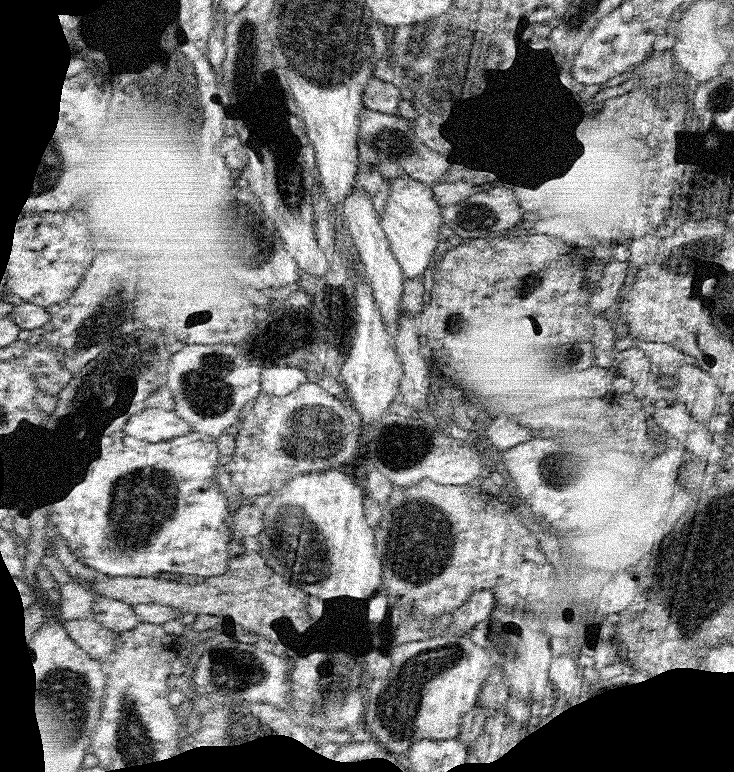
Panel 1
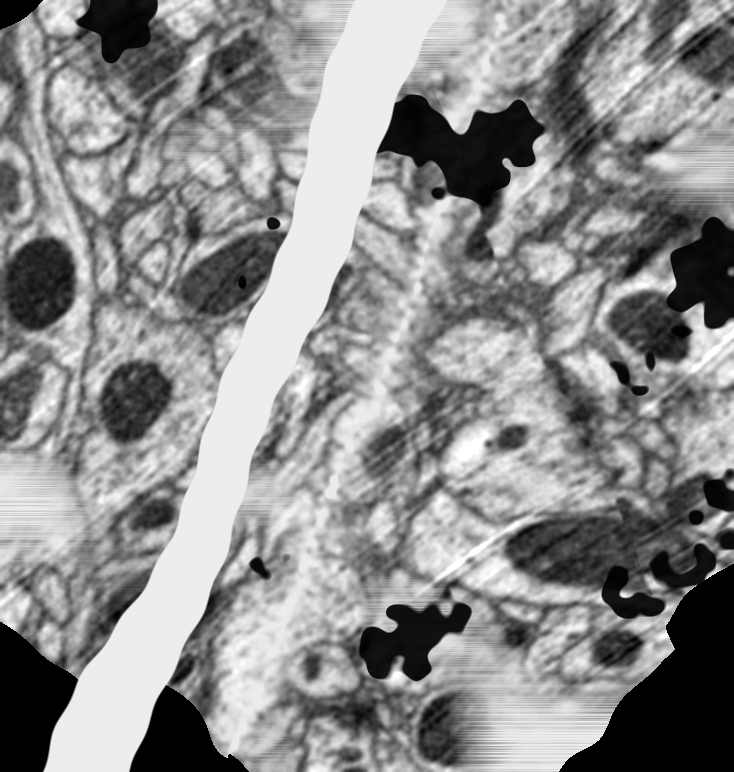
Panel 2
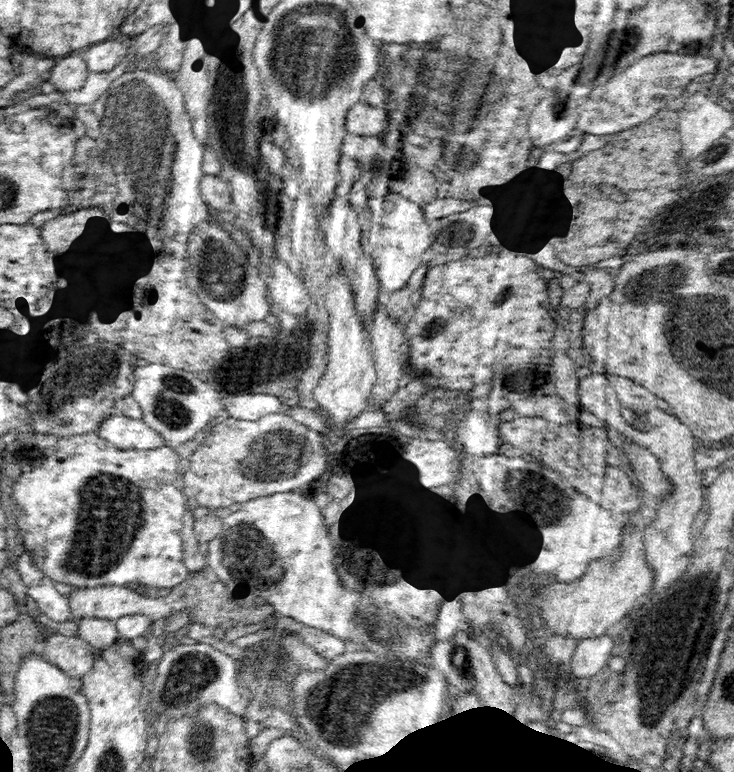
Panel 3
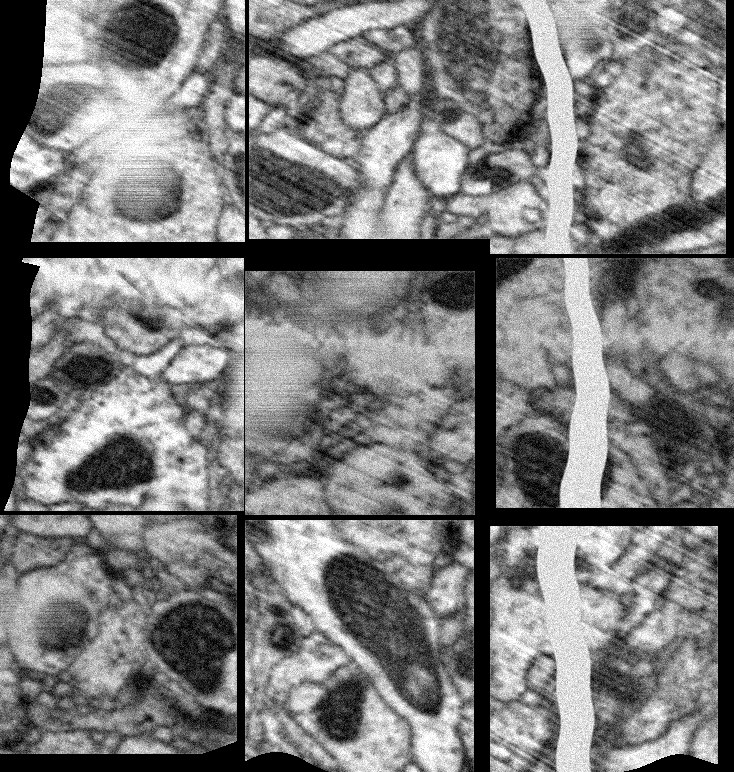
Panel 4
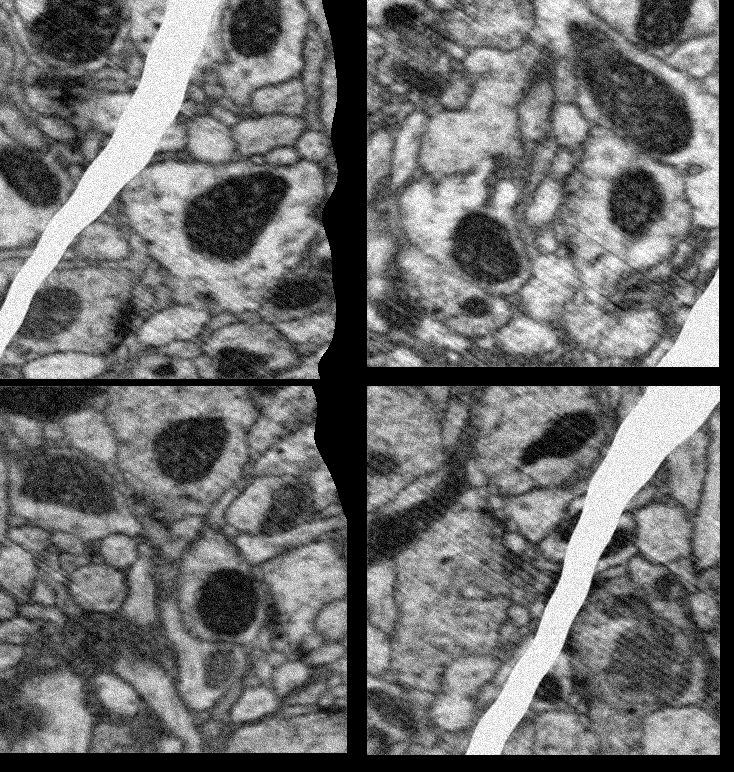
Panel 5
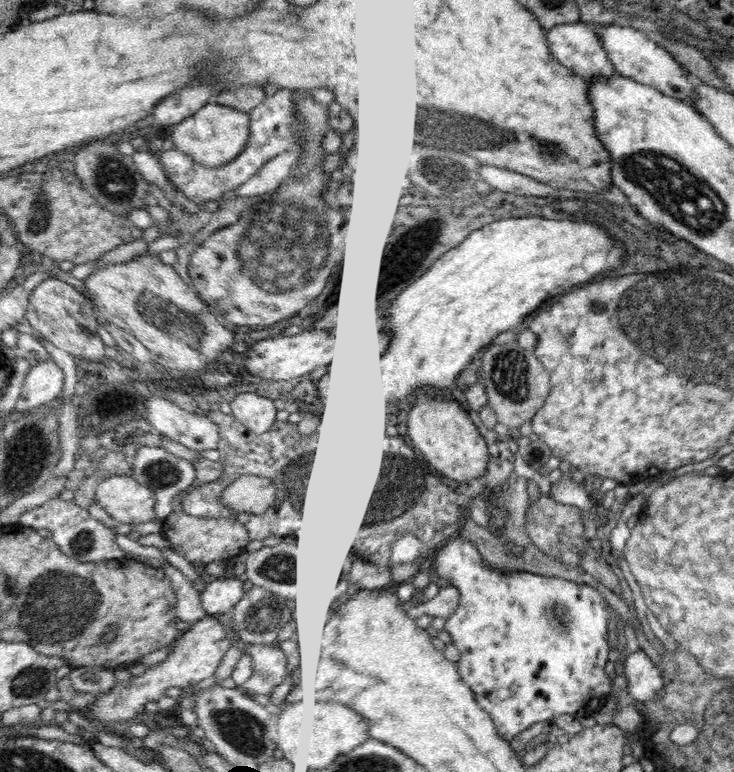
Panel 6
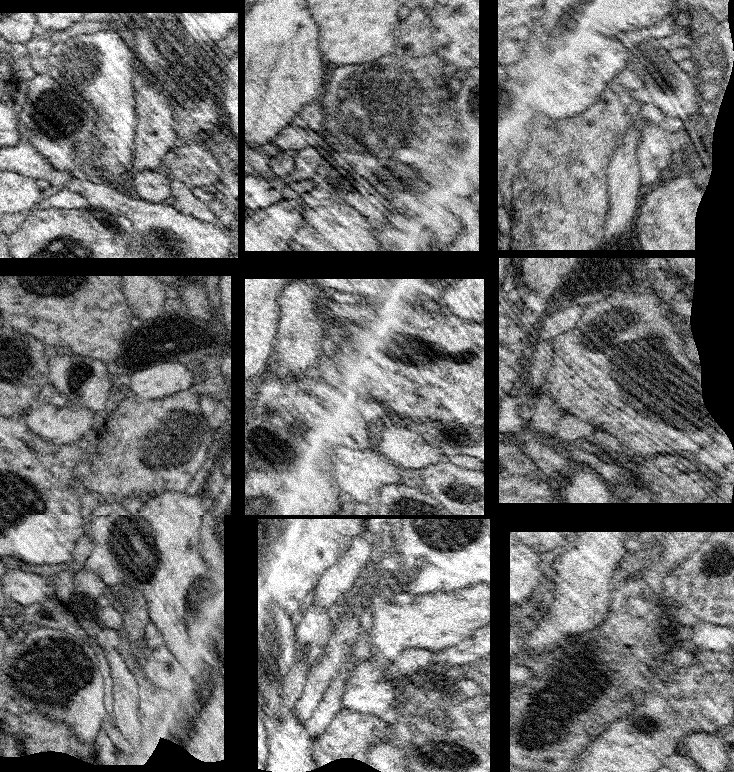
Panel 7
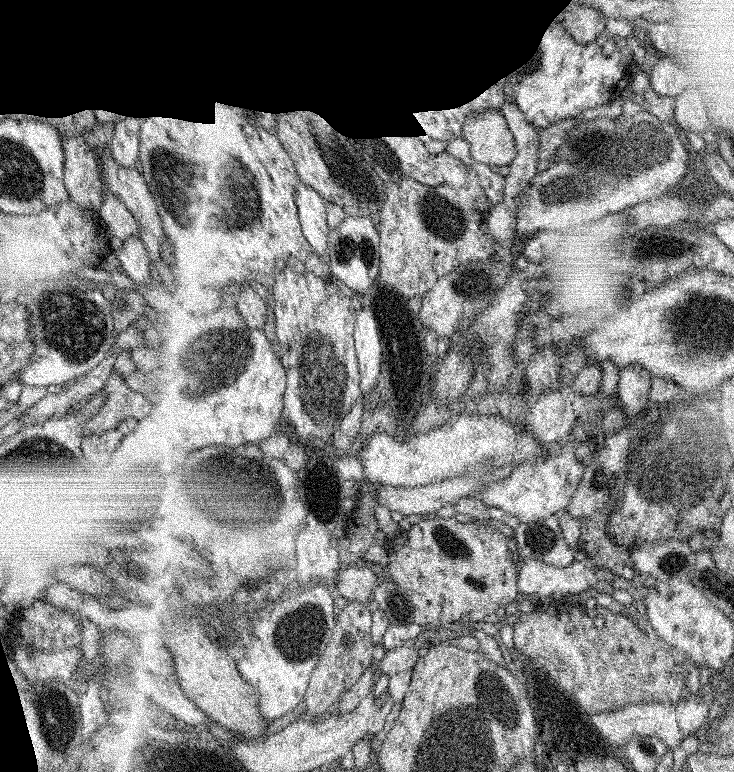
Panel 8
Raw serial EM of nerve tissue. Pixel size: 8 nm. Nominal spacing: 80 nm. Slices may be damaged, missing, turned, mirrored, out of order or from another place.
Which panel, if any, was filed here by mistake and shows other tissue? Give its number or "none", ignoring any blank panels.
6

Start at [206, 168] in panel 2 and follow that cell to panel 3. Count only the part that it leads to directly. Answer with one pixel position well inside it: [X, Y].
[340, 224]

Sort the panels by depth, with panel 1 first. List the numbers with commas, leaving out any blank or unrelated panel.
1, 3, 8, 7, 5, 4, 2

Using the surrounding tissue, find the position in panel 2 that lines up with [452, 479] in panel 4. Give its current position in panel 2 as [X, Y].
[586, 370]

